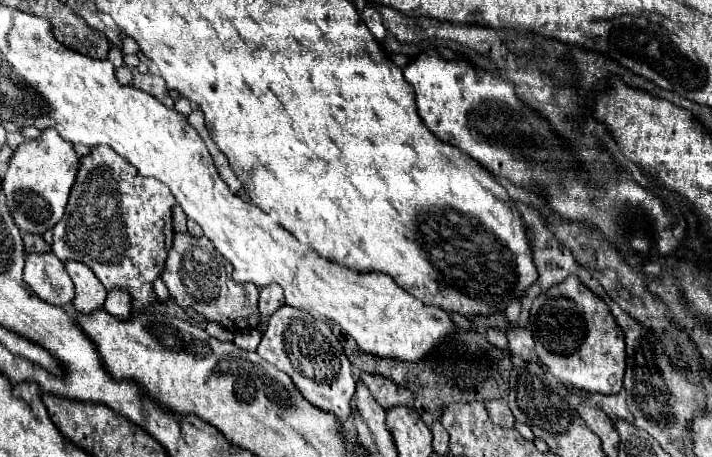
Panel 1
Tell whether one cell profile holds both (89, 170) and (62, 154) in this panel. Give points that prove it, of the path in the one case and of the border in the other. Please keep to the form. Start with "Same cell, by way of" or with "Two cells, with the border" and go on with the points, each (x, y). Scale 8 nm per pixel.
Two cells, with the border (53, 230), (64, 216), (70, 191), (73, 189), (78, 171), (80, 170), (81, 158)

